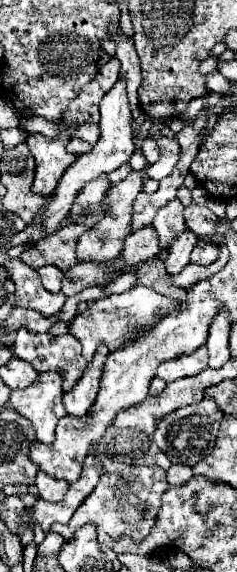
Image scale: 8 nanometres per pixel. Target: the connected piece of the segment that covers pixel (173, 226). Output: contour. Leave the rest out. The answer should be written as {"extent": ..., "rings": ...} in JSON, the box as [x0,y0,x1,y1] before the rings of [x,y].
{"extent":[152,199,186,249],"rings":[[[174,199],[156,213],[156,217],[152,221],[152,227],[158,235],[158,241],[160,241],[162,249],[168,249],[170,243],[178,237],[178,233],[182,233],[186,229],[182,211],[184,211],[184,205],[178,199]]]}

